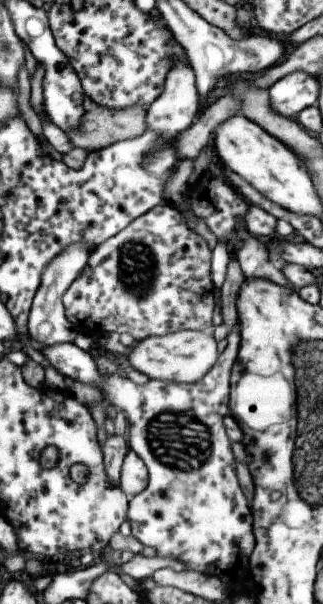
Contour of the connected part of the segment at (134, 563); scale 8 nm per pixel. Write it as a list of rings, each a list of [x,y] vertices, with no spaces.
[[[135,555],[128,563],[122,562],[120,568],[124,572],[124,576],[129,581],[142,581],[145,578],[150,577],[163,568],[173,569],[176,573],[183,572],[188,569],[188,565],[181,559],[175,559],[175,557],[160,557],[147,558],[145,555]]]

